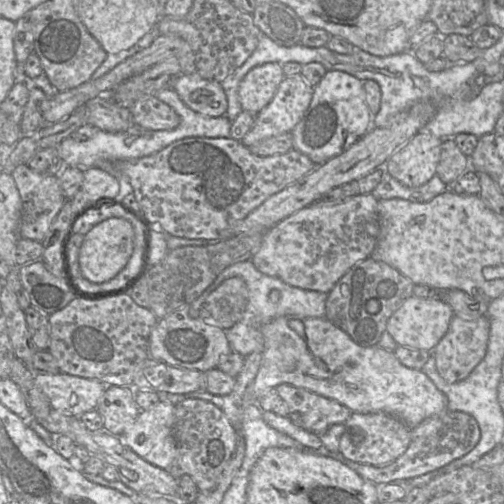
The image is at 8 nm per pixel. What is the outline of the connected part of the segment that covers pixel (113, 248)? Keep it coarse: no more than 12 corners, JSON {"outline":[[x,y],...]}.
{"outline":[[109,218],[77,247],[82,276],[113,279],[127,265],[134,230]]}

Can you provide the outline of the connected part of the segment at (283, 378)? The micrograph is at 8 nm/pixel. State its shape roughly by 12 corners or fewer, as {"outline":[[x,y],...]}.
{"outline":[[325,318],[261,328],[253,401],[281,384],[414,429],[447,410],[421,370]]}

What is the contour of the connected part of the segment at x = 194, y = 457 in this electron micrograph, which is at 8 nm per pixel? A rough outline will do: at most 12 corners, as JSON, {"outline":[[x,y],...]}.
{"outline":[[175,404],[177,455],[166,469],[213,489],[237,432],[220,408]]}

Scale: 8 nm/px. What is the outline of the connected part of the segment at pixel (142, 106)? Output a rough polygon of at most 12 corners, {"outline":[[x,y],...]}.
{"outline":[[155,95],[129,107],[135,125],[172,130],[180,117]]}

